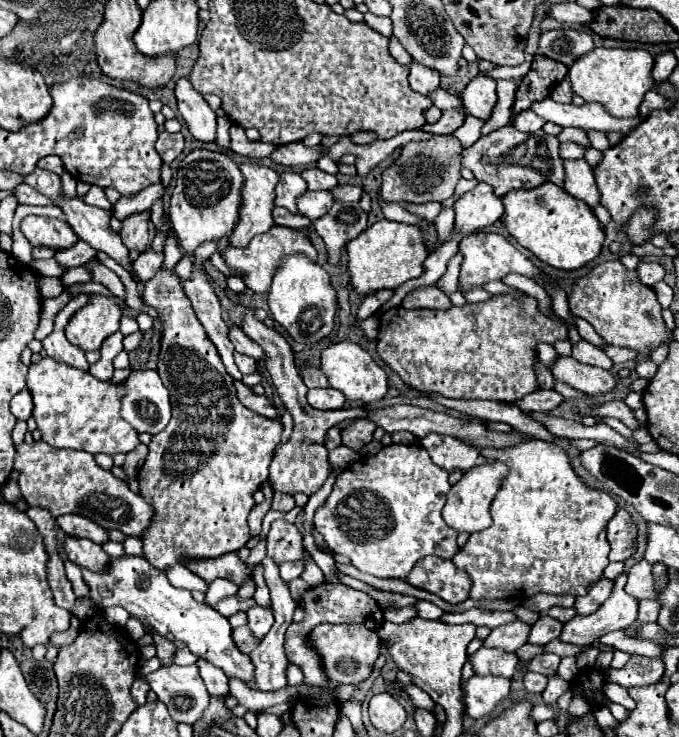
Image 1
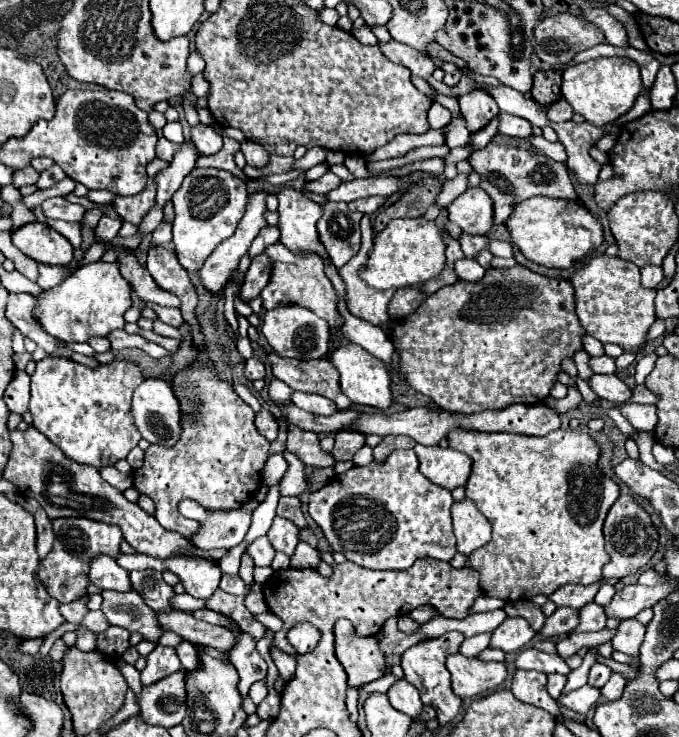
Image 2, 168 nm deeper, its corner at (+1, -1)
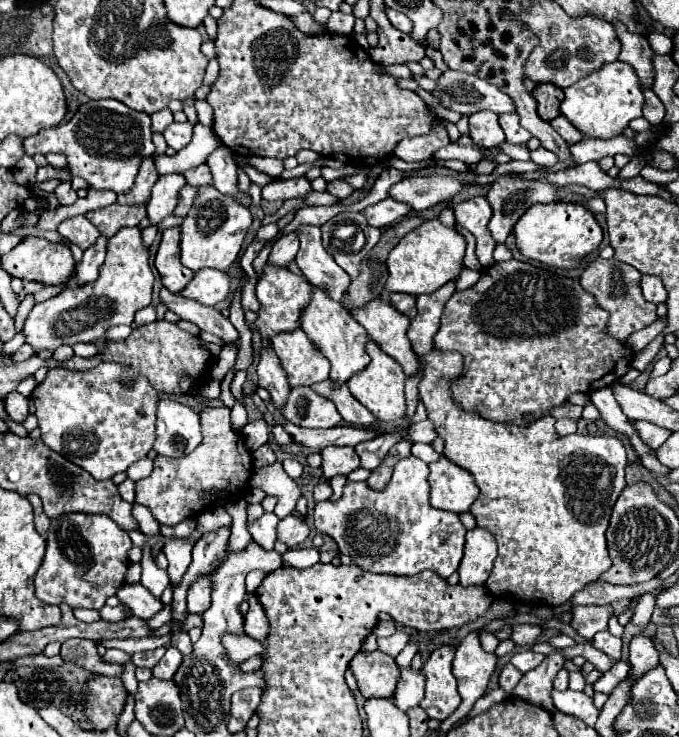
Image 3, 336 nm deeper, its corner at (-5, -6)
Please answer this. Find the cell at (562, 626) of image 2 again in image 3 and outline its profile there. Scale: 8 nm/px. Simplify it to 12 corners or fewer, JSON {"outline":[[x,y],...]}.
{"outline":[[610,604],[574,606],[572,628],[592,640],[608,630]]}

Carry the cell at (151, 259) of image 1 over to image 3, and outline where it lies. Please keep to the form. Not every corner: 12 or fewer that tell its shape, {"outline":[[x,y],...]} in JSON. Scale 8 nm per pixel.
{"outline":[[186,184],[178,194],[174,214],[186,216],[190,212],[198,188]]}

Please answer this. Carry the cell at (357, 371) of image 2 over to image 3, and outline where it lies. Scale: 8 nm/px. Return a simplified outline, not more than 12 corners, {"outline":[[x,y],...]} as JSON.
{"outline":[[366,344],[372,362],[350,378],[352,396],[378,420],[406,416],[404,372]]}

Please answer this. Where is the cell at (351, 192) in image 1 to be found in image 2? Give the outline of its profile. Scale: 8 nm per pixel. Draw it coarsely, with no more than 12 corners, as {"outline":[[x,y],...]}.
{"outline":[[364,197],[350,201],[348,207],[372,215],[384,197]]}

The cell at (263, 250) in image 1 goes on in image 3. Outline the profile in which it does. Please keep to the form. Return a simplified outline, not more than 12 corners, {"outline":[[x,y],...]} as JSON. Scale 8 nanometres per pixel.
{"outline":[[314,288],[302,328],[334,386],[368,366],[366,330]]}

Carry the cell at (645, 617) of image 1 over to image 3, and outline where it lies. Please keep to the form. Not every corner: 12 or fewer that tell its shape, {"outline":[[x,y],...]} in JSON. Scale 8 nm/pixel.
{"outline":[[646,636],[632,638],[630,662],[638,682],[658,664],[658,650]]}

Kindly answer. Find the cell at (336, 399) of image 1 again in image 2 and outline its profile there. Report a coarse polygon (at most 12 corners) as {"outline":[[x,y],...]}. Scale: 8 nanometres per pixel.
{"outline":[[294,391],[292,403],[314,415],[332,415],[336,403],[312,393]]}

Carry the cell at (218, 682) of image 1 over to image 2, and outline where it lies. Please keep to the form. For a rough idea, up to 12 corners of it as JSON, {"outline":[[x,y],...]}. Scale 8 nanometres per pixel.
{"outline":[[192,643],[176,647],[182,667],[194,673],[202,667],[200,655]]}

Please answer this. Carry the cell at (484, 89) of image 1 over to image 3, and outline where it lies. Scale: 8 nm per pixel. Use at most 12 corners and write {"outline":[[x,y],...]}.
{"outline":[[494,112],[470,116],[470,138],[490,148],[504,142]]}

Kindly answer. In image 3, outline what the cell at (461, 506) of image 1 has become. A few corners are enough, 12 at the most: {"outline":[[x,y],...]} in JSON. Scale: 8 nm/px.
{"outline":[[488,530],[466,534],[460,586],[482,586],[494,566]]}

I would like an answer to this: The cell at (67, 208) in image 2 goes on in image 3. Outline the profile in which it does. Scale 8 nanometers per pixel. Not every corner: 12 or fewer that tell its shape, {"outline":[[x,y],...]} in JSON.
{"outline":[[84,216],[64,220],[58,232],[86,250],[100,232]]}

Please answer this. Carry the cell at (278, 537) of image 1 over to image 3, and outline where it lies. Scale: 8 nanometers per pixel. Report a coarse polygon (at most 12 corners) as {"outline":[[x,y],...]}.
{"outline":[[294,514],[278,522],[278,538],[298,546],[308,538],[308,524]]}

